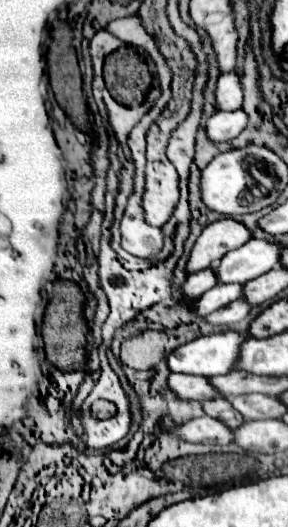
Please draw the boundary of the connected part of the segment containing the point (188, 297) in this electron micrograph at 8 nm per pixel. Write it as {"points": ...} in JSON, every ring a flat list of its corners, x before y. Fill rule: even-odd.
{"points":[[212,268,200,270,196,274,190,274,186,282,182,284,182,304,190,304,198,300,206,290,210,290,214,284,218,284,216,274]]}

